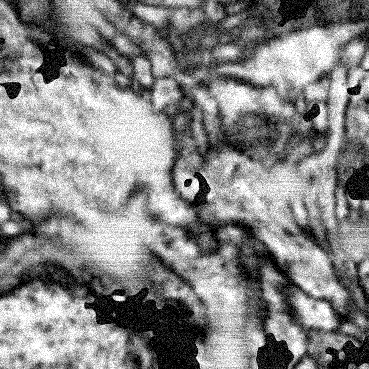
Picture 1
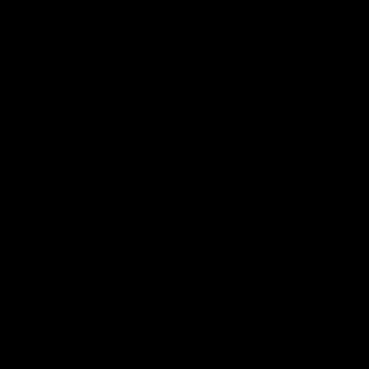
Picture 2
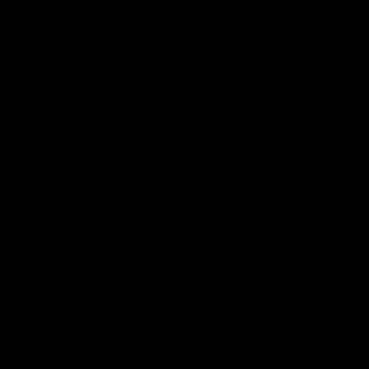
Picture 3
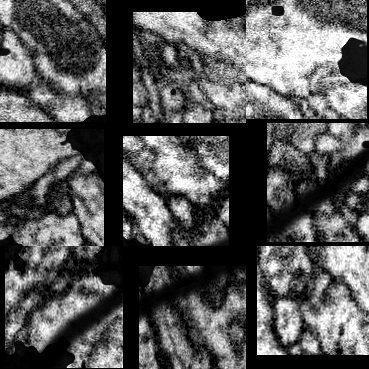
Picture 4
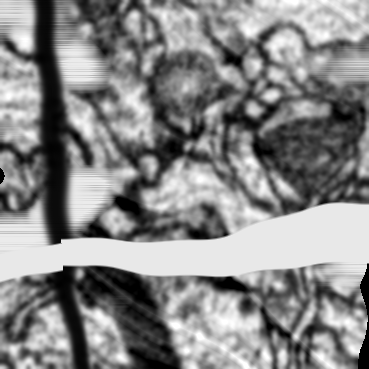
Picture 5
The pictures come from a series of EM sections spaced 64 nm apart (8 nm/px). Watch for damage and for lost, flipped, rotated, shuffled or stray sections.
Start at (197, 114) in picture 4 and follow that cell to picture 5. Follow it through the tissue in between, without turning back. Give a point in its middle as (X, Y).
(149, 58)

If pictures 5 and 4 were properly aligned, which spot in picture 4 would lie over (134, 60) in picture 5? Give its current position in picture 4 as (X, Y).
(176, 111)

